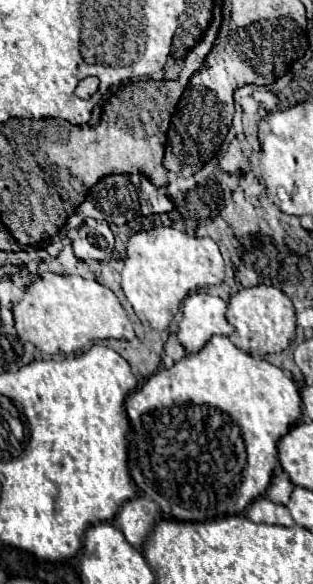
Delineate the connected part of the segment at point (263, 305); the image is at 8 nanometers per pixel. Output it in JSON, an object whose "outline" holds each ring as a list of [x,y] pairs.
{"outline":[[[254,286],[254,288],[242,288],[236,292],[230,302],[228,302],[228,322],[236,328],[236,334],[240,338],[240,346],[250,352],[252,356],[266,356],[266,354],[276,354],[282,352],[290,346],[294,340],[294,330],[296,330],[296,316],[294,316],[294,306],[274,286]]]}

